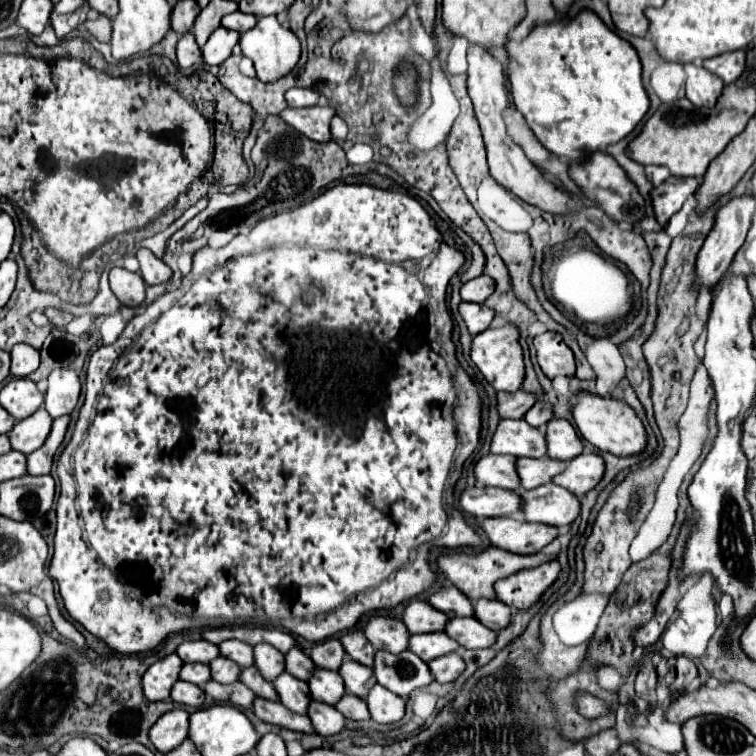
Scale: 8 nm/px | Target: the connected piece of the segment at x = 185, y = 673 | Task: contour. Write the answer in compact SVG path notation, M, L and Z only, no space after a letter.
M195 662L195 664L183 664L179 678L185 680L185 682L203 686L207 680L211 680L211 672L209 672L209 666L207 666L207 664L201 664L201 662Z

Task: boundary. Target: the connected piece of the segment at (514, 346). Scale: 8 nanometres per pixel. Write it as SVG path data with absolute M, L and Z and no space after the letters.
M505 324L501 328L487 328L485 332L477 334L471 342L471 360L495 390L517 392L521 388L525 378L525 366L523 350L519 346L519 332L513 324Z

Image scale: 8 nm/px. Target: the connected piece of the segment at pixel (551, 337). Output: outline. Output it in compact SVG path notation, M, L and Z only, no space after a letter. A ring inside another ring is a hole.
M545 332L535 336L533 340L537 350L537 362L547 378L555 376L573 376L575 374L575 358L571 348L563 342L561 334Z

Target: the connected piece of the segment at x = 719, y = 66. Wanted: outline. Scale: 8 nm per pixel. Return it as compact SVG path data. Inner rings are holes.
M739 50L739 52L727 52L723 56L703 60L703 66L709 72L717 74L725 84L731 84L745 70L745 64L747 64L745 60L747 60L747 50Z

